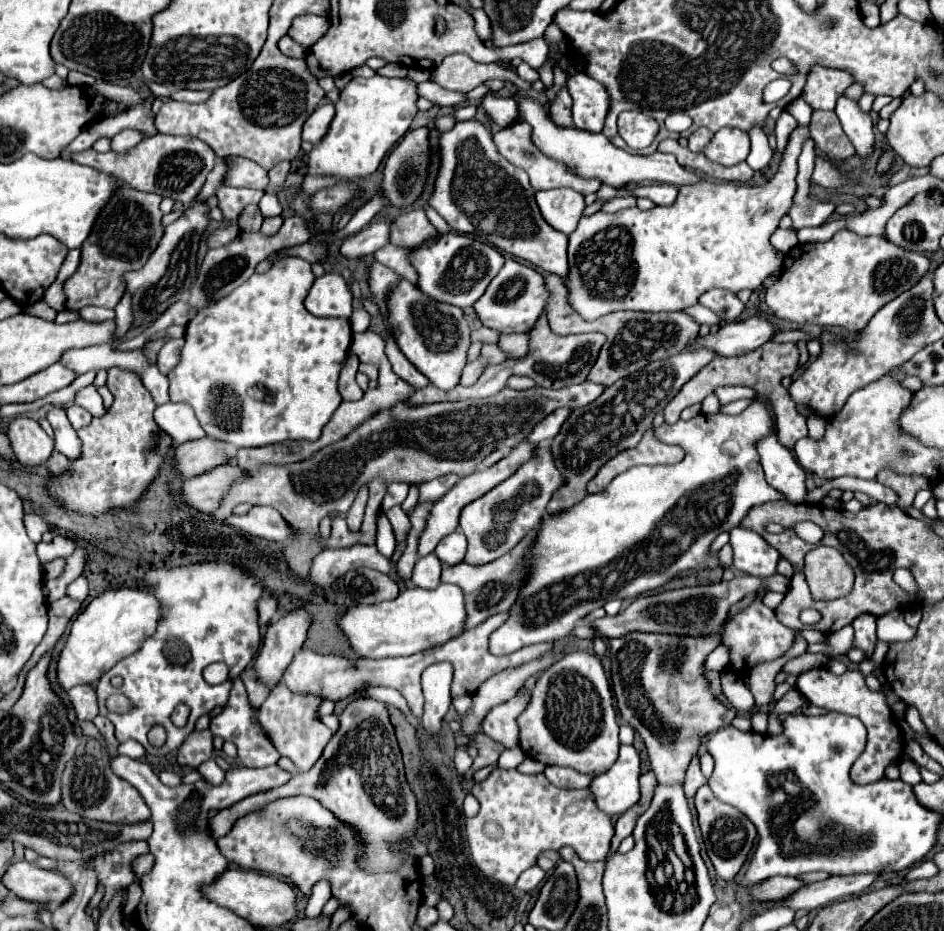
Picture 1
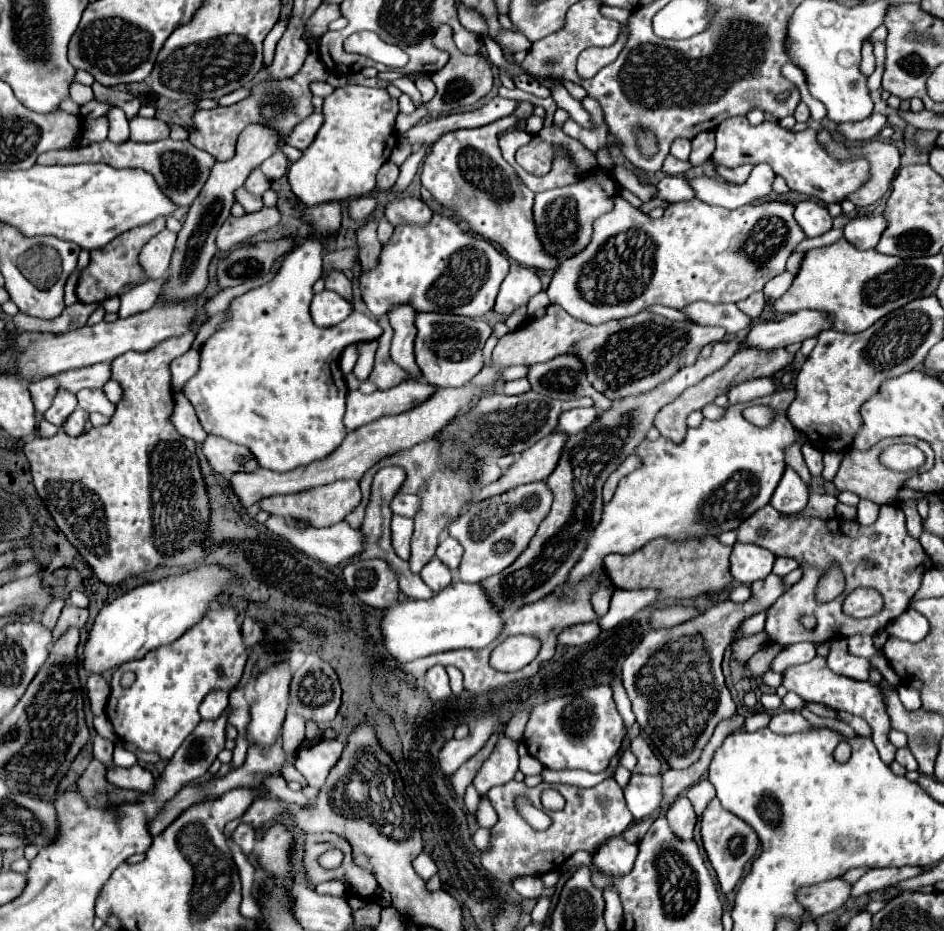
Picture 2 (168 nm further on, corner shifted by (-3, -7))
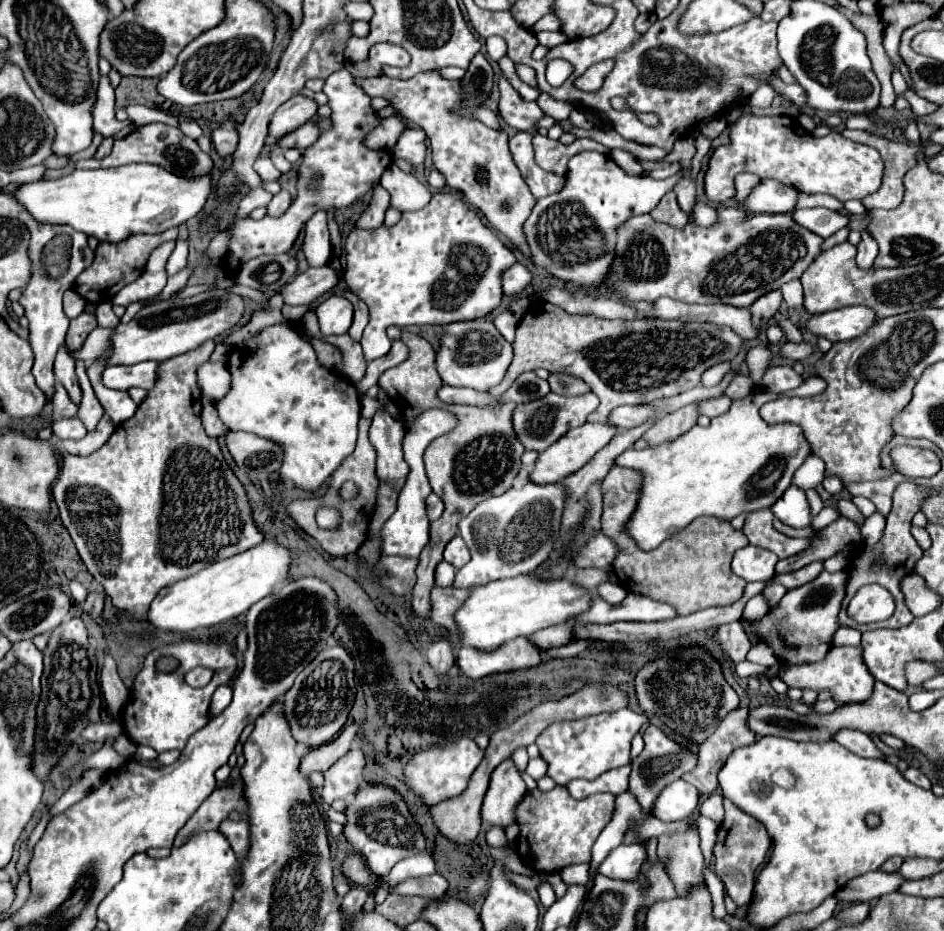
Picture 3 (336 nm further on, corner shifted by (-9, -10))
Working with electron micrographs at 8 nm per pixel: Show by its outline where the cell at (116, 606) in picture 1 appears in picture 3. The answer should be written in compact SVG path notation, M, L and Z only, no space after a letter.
M263 540L259 546L243 554L219 560L193 576L161 588L153 598L145 620L157 630L173 634L187 634L197 628L211 628L233 620L247 612L255 602L271 594L271 590L287 578L289 564L291 554L287 548L279 546L275 540Z

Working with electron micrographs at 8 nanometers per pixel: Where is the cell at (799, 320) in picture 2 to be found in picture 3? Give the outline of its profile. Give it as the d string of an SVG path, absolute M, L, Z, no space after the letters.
M845 306L841 310L831 310L811 316L803 328L817 338L823 336L831 342L841 342L861 336L861 332L865 332L871 324L875 324L871 308Z

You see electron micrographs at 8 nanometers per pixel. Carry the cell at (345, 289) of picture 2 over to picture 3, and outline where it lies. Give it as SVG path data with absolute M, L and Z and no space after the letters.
M345 290L343 292L343 296L353 304L353 308L355 308L355 318L353 318L353 324L351 324L351 328L349 328L349 336L353 338L353 340L361 340L361 332L363 332L363 328L369 324L369 308L365 306L365 302L363 300L359 300L353 292L349 292L349 290Z

